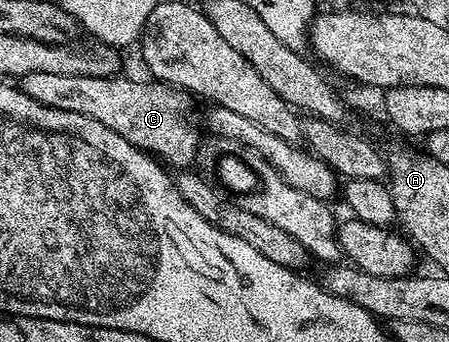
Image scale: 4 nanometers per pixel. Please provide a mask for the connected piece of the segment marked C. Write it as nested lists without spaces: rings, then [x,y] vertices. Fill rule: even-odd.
[[[29,73],[28,75],[20,75],[17,79],[17,86],[19,90],[24,91],[29,97],[33,97],[33,101],[41,101],[41,105],[49,105],[50,107],[56,107],[57,109],[65,109],[69,113],[81,113],[85,117],[93,117],[93,121],[101,121],[101,125],[105,125],[105,129],[113,129],[113,133],[117,133],[121,137],[125,137],[125,141],[129,141],[133,146],[139,148],[141,151],[146,151],[148,155],[162,161],[168,168],[174,169],[174,167],[183,167],[179,169],[187,169],[191,162],[195,159],[195,154],[199,151],[199,131],[200,128],[197,126],[195,128],[195,123],[191,120],[191,102],[193,102],[192,96],[186,91],[182,91],[180,87],[171,87],[167,83],[161,83],[158,81],[146,81],[147,83],[142,83],[139,79],[123,79],[124,77],[81,77],[80,75],[70,75],[69,73]]]

